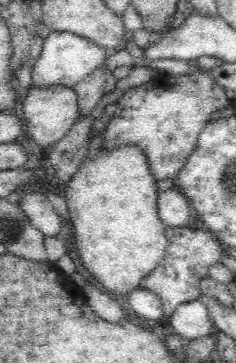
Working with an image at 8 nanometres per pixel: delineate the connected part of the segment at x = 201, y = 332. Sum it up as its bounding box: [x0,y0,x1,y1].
[170,299,217,341]

